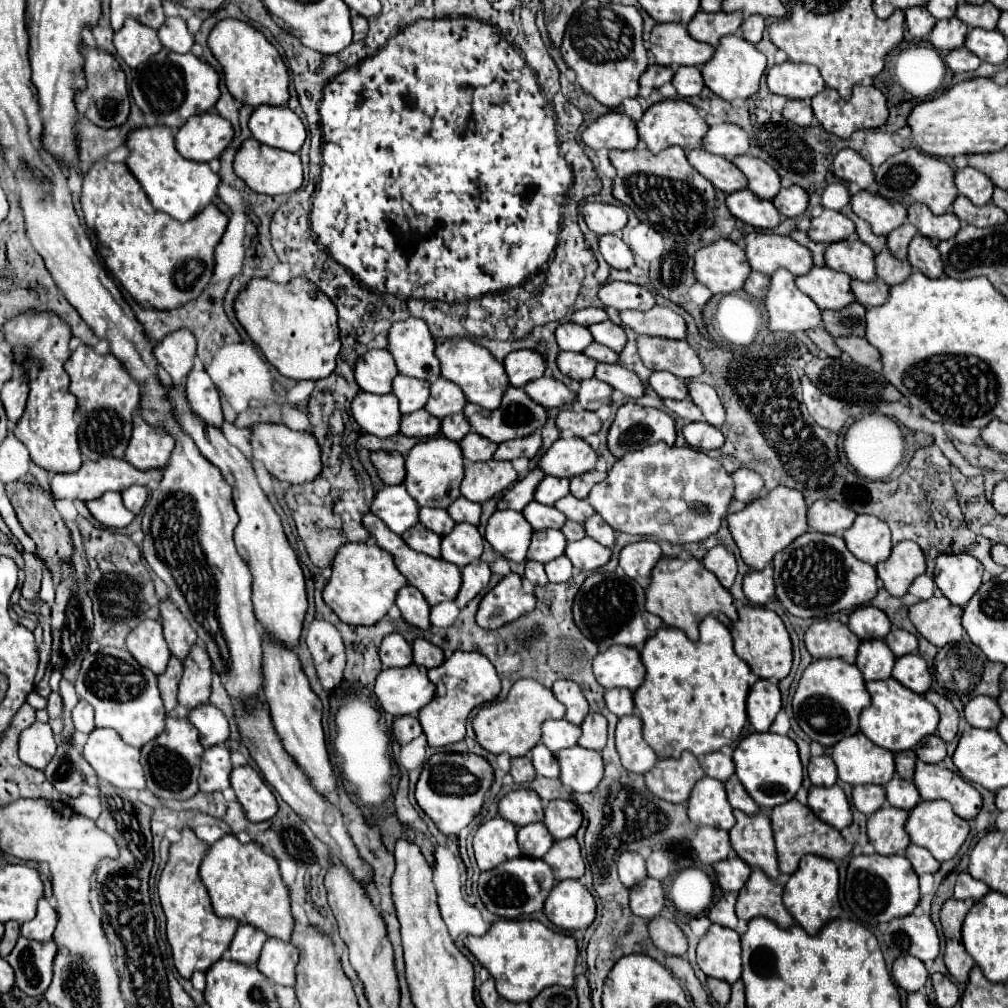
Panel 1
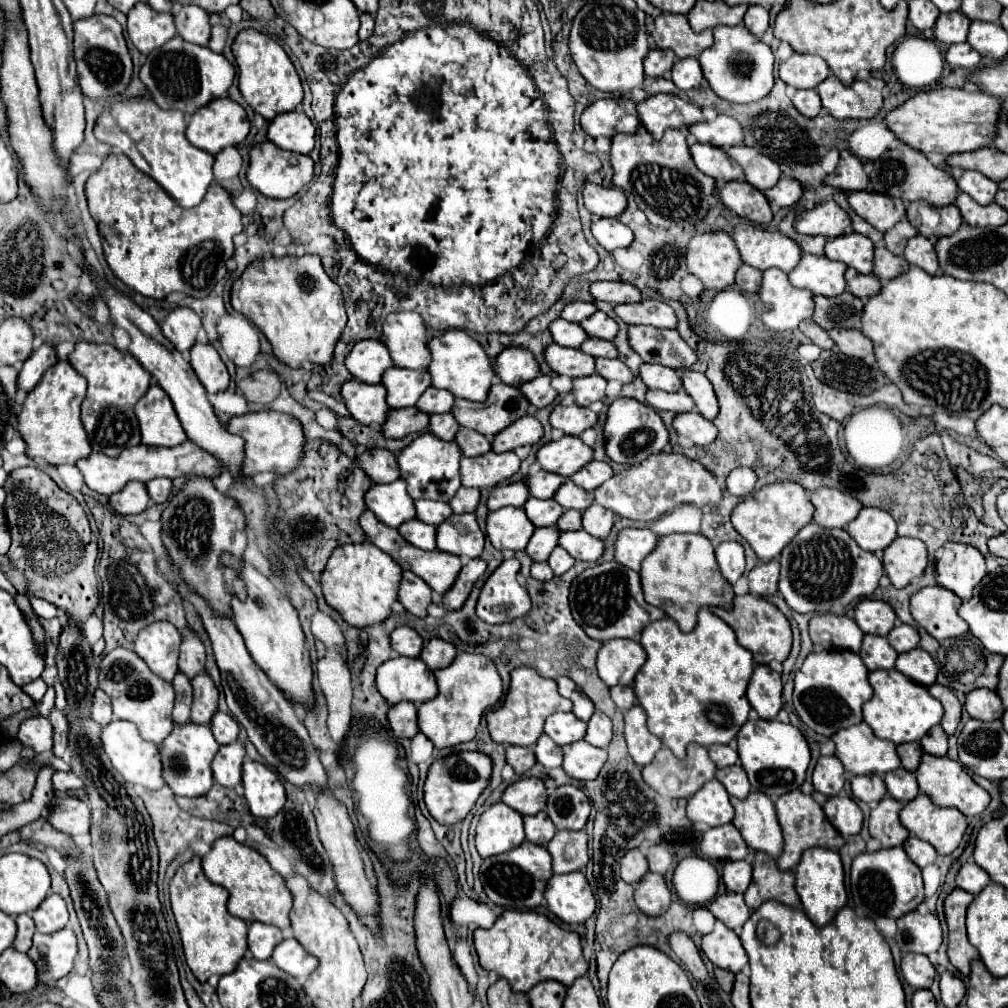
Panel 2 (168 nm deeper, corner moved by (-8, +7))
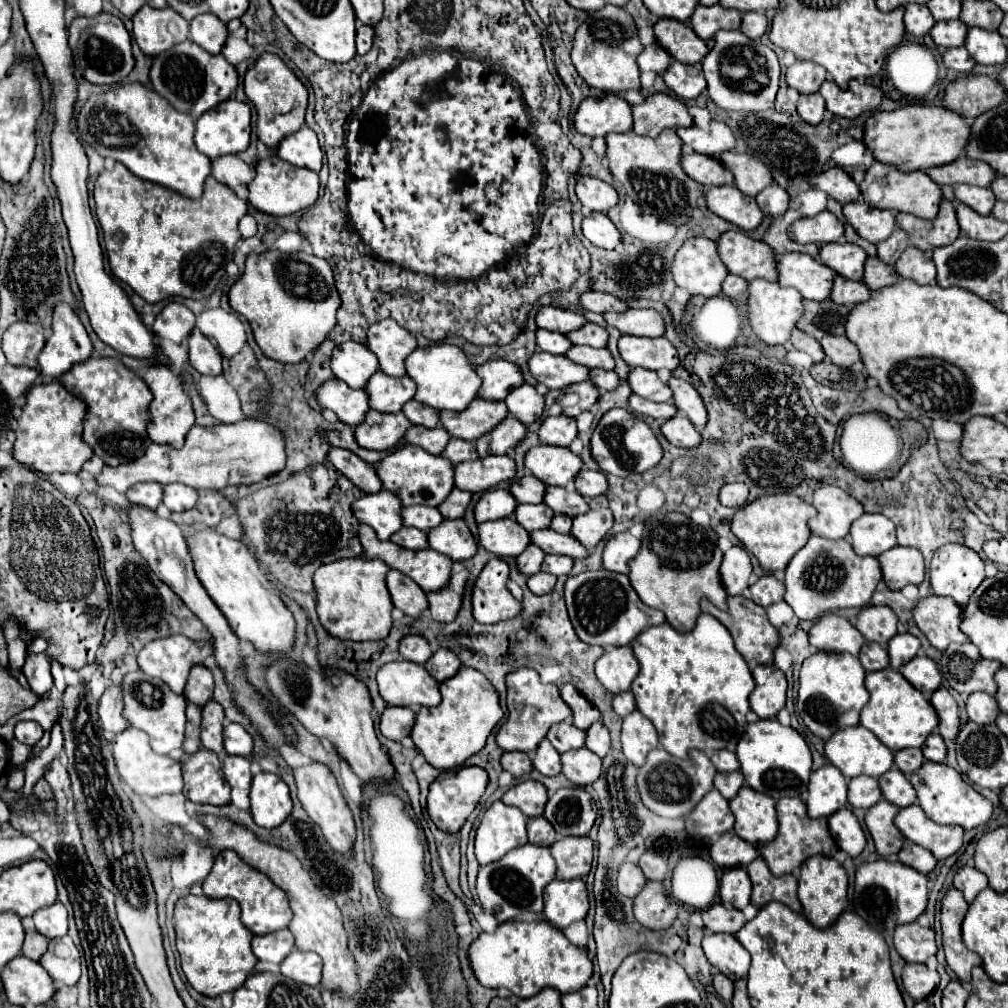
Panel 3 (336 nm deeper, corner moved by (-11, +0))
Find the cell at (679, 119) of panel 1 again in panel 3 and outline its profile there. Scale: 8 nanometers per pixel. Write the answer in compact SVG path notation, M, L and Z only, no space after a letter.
M654 93L644 103L632 105L636 135L658 137L668 127L690 127L694 125L686 105L666 93Z

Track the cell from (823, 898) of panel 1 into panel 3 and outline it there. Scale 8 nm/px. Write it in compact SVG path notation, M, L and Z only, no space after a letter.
M814 855L808 861L802 863L802 873L798 879L798 899L804 907L804 915L806 919L824 929L830 927L838 915L846 909L848 903L848 875L844 871L844 867L832 859L832 857L824 857L824 855Z

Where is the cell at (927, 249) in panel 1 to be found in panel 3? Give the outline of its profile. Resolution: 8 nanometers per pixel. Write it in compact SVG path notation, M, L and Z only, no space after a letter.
M906 247L906 251L896 261L894 269L900 277L912 279L918 285L930 285L936 279L936 267L932 259L916 247Z

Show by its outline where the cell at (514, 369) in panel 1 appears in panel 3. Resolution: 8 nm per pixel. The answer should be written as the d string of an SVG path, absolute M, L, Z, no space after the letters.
M504 359L478 365L476 373L482 379L478 397L488 401L502 401L514 387L520 387L524 383L520 369Z

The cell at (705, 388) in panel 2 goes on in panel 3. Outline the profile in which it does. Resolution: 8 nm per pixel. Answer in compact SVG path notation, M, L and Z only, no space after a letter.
M676 377L668 379L668 387L672 389L672 395L674 395L672 399L674 399L676 409L680 409L692 421L696 431L702 431L704 423L708 421L708 415L706 415L706 407L700 395L696 393L696 389L688 381L682 381Z

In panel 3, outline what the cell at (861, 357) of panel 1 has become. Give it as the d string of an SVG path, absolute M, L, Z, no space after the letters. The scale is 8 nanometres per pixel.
M826 335L822 341L820 341L826 357L836 363L838 367L850 367L854 365L856 361L860 361L860 353L858 353L858 347L854 347L854 343L850 343L848 339L844 337L834 337L834 335Z

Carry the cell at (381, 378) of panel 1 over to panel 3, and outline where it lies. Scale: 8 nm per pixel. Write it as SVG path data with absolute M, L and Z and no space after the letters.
M346 341L332 349L330 367L334 377L344 381L352 389L364 389L370 375L378 371L378 359L362 343Z

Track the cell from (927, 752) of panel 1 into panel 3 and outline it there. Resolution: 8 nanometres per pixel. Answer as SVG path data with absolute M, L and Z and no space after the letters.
M930 733L926 743L922 745L922 753L928 761L944 761L946 759L946 745L944 745L944 739L938 735L938 733Z

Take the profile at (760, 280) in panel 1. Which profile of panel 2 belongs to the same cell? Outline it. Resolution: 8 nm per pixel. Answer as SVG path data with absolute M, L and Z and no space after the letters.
M743 264L737 270L737 282L735 284L737 284L737 288L741 288L745 292L759 292L759 286L761 286L761 270Z

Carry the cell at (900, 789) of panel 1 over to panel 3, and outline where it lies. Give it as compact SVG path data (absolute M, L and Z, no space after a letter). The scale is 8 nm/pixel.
M892 767L882 777L878 777L878 783L882 789L882 797L892 805L908 807L916 803L916 791L912 789L908 777L898 767Z

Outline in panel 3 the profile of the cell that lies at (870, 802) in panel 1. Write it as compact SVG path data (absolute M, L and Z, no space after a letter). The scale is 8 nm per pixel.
M858 775L858 777L850 779L850 783L848 783L848 803L852 807L868 809L874 803L878 803L880 797L882 797L880 787L878 787L878 781L874 777Z

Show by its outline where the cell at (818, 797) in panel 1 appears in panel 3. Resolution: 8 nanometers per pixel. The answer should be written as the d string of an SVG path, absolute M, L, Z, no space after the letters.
M840 809L834 815L830 815L828 827L830 827L832 839L836 841L838 849L846 851L848 857L858 857L864 851L866 835L852 811Z

